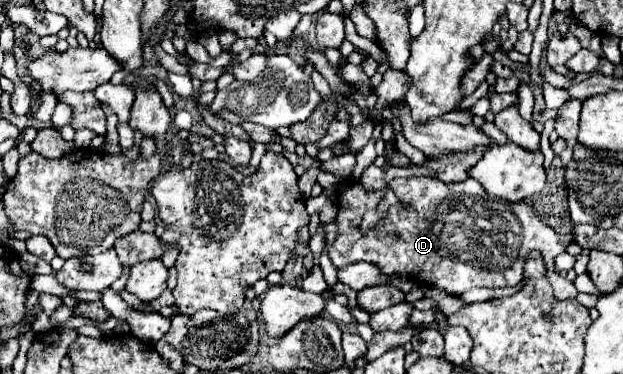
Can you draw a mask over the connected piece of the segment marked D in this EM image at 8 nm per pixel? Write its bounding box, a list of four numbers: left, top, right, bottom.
[329,177,568,295]

